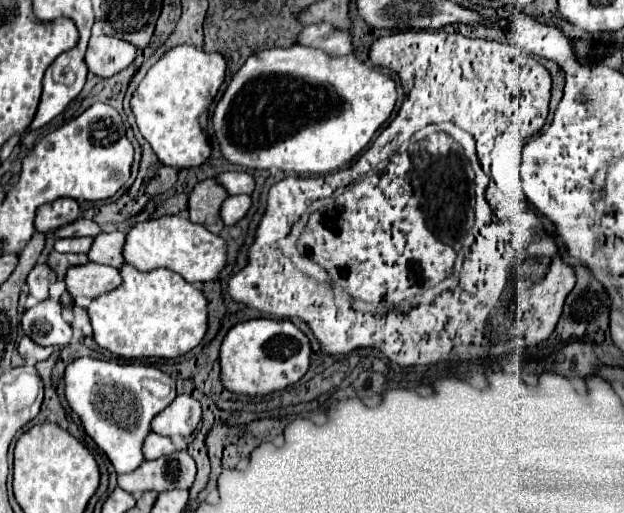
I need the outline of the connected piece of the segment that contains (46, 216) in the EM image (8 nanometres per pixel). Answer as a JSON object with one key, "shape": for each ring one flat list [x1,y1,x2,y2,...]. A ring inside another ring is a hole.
{"shape":[[56,199,38,209,36,231,52,233,68,223,74,223,80,217,80,205,74,199]]}

